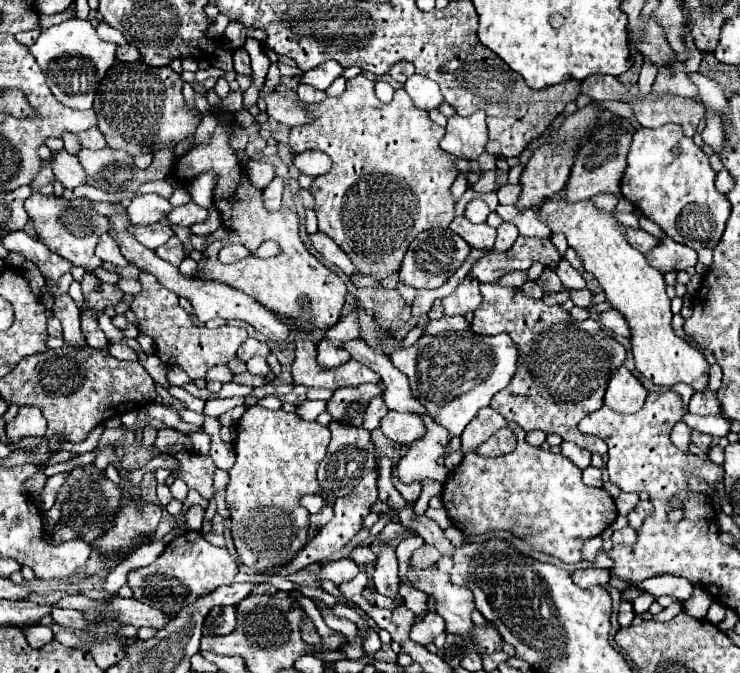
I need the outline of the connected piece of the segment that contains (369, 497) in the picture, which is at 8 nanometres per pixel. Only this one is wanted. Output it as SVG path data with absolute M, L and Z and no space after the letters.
M372 470L370 474L366 474L366 476L360 480L360 484L358 484L348 496L338 498L336 504L334 504L334 516L332 516L332 520L318 532L318 536L312 538L312 540L300 550L300 554L296 554L296 558L294 558L292 562L288 562L288 566L280 566L280 568L270 570L270 572L266 572L266 574L270 574L270 576L274 576L274 574L292 574L292 572L298 572L298 570L306 568L308 564L314 564L314 562L320 562L320 560L330 558L334 552L340 552L340 550L354 538L354 534L362 528L362 518L370 512L368 508L378 500L376 478L378 478L378 474L376 474L376 470Z

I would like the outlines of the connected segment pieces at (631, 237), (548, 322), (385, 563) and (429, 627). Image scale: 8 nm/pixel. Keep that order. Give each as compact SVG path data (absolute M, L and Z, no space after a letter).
M624 226L624 236L628 238L628 242L632 242L632 246L636 250L640 250L642 254L646 254L648 250L652 250L656 244L658 244L658 238L654 238L652 234L648 234L646 230L642 228L630 228L630 226Z
M480 284L480 292L482 292L482 304L474 312L472 330L476 334L488 334L488 336L506 332L520 346L520 370L516 372L516 378L508 384L508 388L500 390L492 398L490 406L498 410L504 418L508 418L508 422L518 422L518 426L526 432L542 430L546 434L558 434L562 440L570 440L586 448L588 452L606 454L606 444L596 436L584 436L578 430L578 422L586 414L602 408L608 380L614 374L614 370L624 364L626 358L624 346L618 344L612 336L608 336L600 328L600 322L590 318L584 322L574 322L562 306L546 306L542 300L532 300L522 296L522 292L516 288L504 288L500 284Z
M384 544L376 548L378 554L378 562L374 566L374 588L388 596L388 598L396 598L398 596L398 588L400 588L400 578L398 578L398 562L396 562L396 552L394 546Z
M428 612L428 614L424 616L424 620L418 622L418 624L410 630L410 638L412 638L414 642L426 646L426 644L430 644L438 634L444 632L444 628L446 628L444 624L446 624L446 622L444 622L436 612Z

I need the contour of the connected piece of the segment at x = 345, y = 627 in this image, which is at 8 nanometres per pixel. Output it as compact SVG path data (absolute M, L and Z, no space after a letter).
M313 598L312 600L316 603L321 611L322 617L327 626L335 632L341 632L343 635L345 635L348 643L352 645L357 634L357 626L346 618L338 618L333 614L327 613L326 610L324 610L324 608L327 608L327 606L322 604L319 599Z

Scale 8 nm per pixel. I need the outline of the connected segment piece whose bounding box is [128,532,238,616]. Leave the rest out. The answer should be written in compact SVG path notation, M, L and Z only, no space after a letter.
M186 532L174 538L154 564L132 570L128 574L128 586L134 590L134 598L140 598L142 602L152 602L152 606L164 610L164 614L176 616L184 606L192 604L196 598L210 594L222 584L232 584L236 574L238 564L226 548L212 546L202 538L200 532Z

